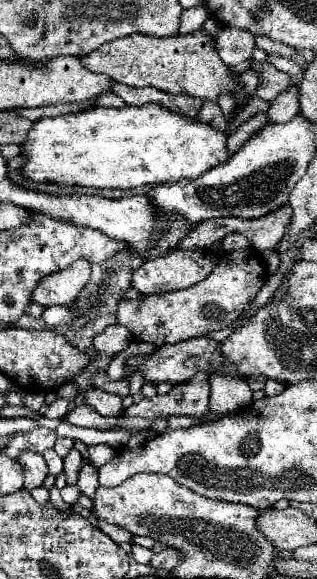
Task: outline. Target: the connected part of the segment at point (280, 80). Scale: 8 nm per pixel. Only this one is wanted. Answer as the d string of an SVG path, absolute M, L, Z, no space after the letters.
M251 60L253 66L251 70L255 70L261 78L259 78L259 86L257 86L257 96L271 102L275 100L277 92L283 92L283 88L287 88L287 84L291 84L291 78L289 74L285 72L279 72L273 64L269 64L267 60L265 62L255 62Z

